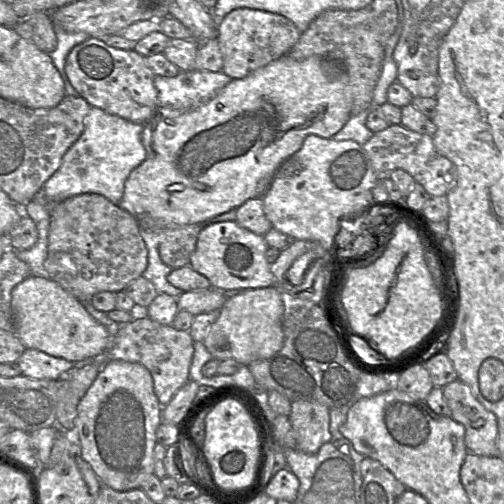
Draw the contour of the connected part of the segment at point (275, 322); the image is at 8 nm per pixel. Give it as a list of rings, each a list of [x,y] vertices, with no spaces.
[[[277,286],[243,290],[226,299],[203,344],[213,358],[219,361],[234,359],[243,366],[271,358],[284,343],[283,315],[284,305]]]

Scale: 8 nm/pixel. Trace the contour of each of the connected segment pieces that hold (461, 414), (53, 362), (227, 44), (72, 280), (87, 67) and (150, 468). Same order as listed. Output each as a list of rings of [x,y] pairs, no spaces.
[[[457,379],[443,387],[444,398],[451,410],[450,417],[465,428],[468,453],[498,457],[497,417],[473,395],[470,387]]]
[[[26,348],[16,362],[22,375],[32,379],[58,380],[68,374],[75,362]]]
[[[236,9],[219,20],[217,40],[223,56],[224,72],[231,79],[241,79],[287,54],[301,33],[291,21],[260,10]]]
[[[99,194],[69,197],[50,209],[48,255],[44,267],[50,279],[57,282],[79,301],[90,301],[102,291],[120,292],[142,276],[148,265],[148,250],[140,235],[138,220]]]
[[[90,37],[70,51],[65,72],[79,96],[91,107],[130,122],[146,124],[160,107],[154,85],[155,74],[147,65],[146,57],[134,50],[117,49],[100,38]]]
[[[122,360],[105,363],[93,384],[81,398],[75,419],[82,456],[104,486],[119,492],[141,489],[143,483],[154,475],[154,448],[158,443],[156,431],[163,422],[163,409],[164,406],[159,403],[154,393],[151,373],[145,366]]]

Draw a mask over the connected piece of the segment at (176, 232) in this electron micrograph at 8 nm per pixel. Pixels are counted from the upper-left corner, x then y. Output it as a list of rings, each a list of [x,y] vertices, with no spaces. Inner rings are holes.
[[[190,224],[176,226],[166,230],[147,230],[159,232],[159,255],[161,260],[171,268],[180,268],[190,264],[190,257],[196,248],[196,242],[202,226]]]

